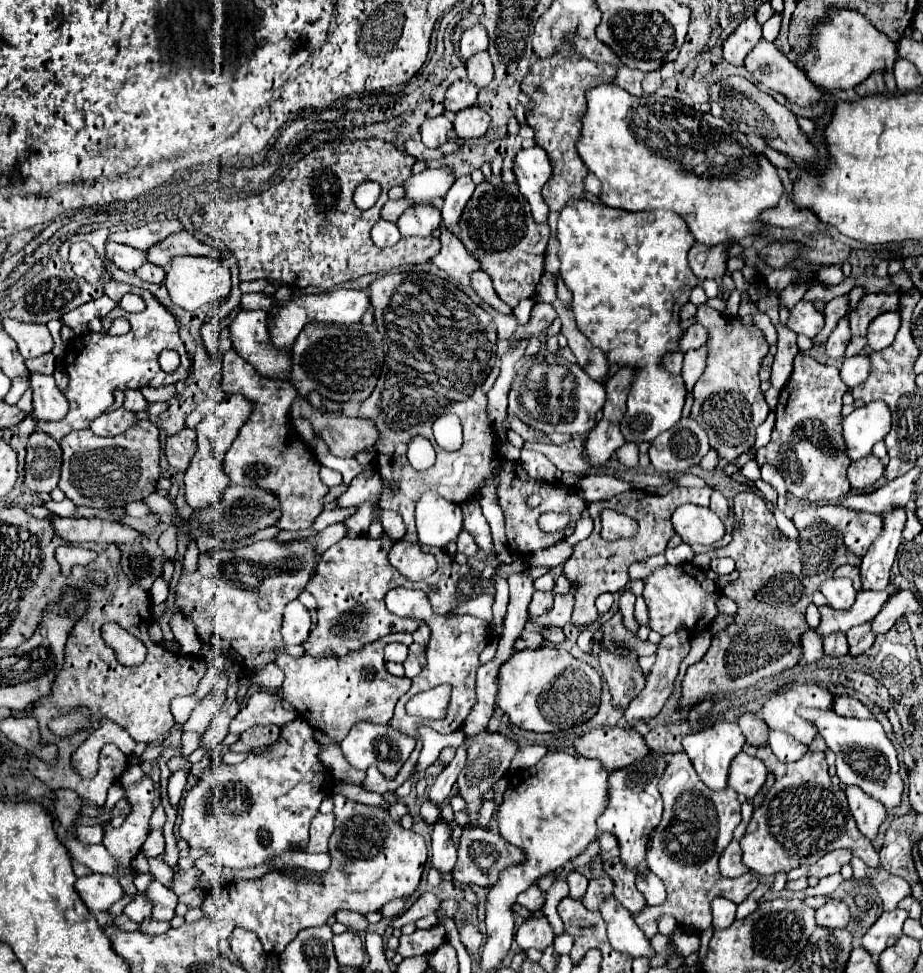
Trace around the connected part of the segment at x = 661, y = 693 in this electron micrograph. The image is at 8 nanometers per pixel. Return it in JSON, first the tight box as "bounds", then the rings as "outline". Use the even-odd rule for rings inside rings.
{"bounds":[624,629,690,727],"outline":[[[678,629],[678,633],[672,633],[672,635],[666,635],[666,637],[660,639],[658,651],[656,651],[656,663],[646,677],[646,685],[644,685],[642,693],[638,693],[638,697],[628,705],[628,709],[624,713],[628,727],[636,725],[642,719],[652,719],[654,715],[660,713],[662,705],[666,703],[666,699],[674,691],[674,679],[678,675],[678,665],[688,655],[688,651],[690,651],[690,635],[686,633],[686,629]]]}

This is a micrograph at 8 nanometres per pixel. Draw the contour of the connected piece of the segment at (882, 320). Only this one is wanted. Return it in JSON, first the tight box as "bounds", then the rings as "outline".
{"bounds":[868,313,900,351],"outline":[[[882,313],[882,317],[876,317],[876,321],[870,323],[868,329],[868,345],[872,351],[880,351],[886,349],[888,345],[892,345],[896,331],[900,327],[900,313]]]}

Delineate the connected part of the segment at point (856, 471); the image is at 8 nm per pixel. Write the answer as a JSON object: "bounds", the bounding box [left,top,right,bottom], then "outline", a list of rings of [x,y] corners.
{"bounds":[848,455,884,491],"outline":[[[874,455],[852,461],[852,465],[848,467],[848,481],[850,481],[850,487],[856,491],[872,487],[882,475],[884,475],[884,465]]]}

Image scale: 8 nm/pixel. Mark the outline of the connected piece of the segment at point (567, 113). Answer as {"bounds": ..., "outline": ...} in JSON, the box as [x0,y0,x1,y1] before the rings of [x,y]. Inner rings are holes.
{"bounds":[520,49,614,211],"outline":[[[560,49],[552,53],[546,59],[538,59],[530,65],[528,73],[520,81],[522,93],[526,93],[534,107],[526,113],[526,123],[534,129],[534,141],[538,147],[542,147],[552,163],[552,175],[550,181],[542,189],[542,197],[550,211],[560,211],[566,201],[574,197],[584,197],[584,185],[582,179],[586,177],[586,167],[576,151],[576,141],[582,129],[582,117],[586,113],[586,91],[614,81],[614,65],[606,63],[594,63],[586,61],[584,57],[578,57],[576,53],[564,55]]]}

